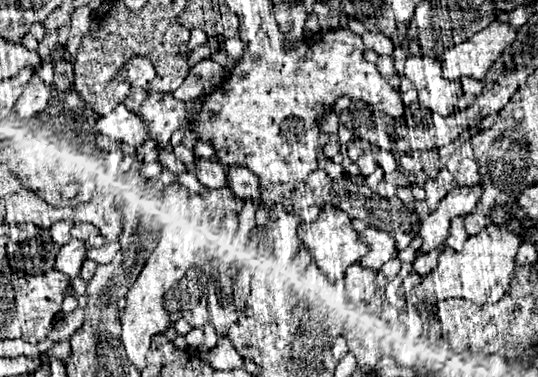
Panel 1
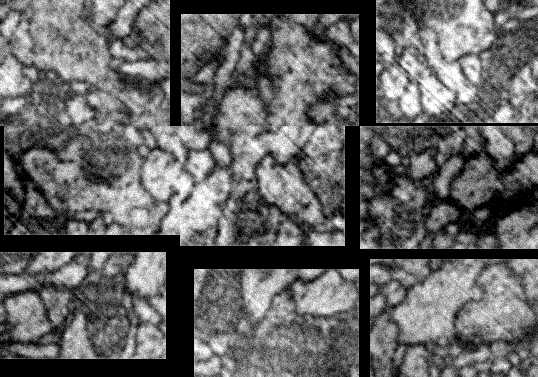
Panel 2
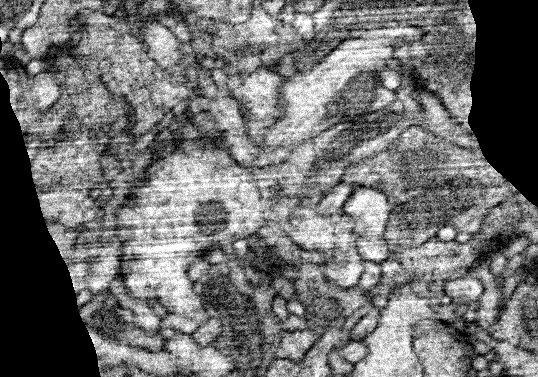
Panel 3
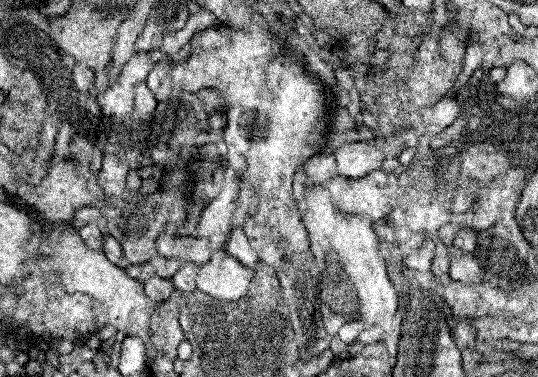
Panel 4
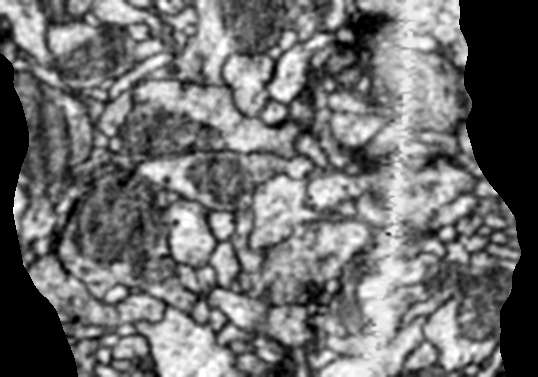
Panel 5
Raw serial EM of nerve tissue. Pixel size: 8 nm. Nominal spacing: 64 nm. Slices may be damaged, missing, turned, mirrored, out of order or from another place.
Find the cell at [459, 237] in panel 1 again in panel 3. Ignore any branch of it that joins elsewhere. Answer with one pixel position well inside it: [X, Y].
[355, 351]

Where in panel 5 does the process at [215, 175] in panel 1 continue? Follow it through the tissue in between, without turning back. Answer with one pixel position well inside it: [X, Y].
[290, 69]

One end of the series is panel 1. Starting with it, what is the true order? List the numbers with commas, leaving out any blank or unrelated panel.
1, 3, 4, 2, 5

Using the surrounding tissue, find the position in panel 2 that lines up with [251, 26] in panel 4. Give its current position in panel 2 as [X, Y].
[288, 39]

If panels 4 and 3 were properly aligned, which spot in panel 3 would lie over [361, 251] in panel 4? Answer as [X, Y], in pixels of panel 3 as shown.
[309, 85]

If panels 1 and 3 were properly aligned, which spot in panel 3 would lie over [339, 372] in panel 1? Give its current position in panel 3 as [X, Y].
[471, 225]

